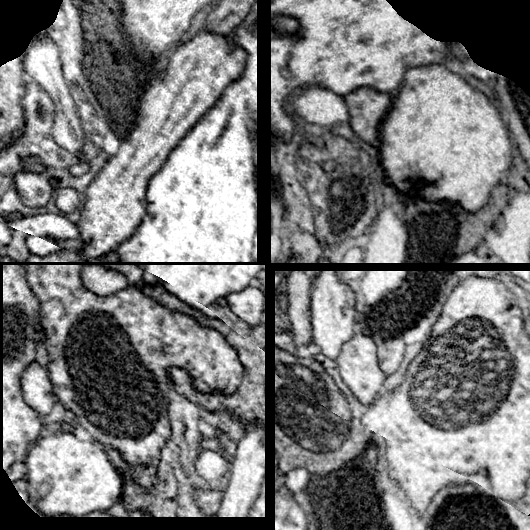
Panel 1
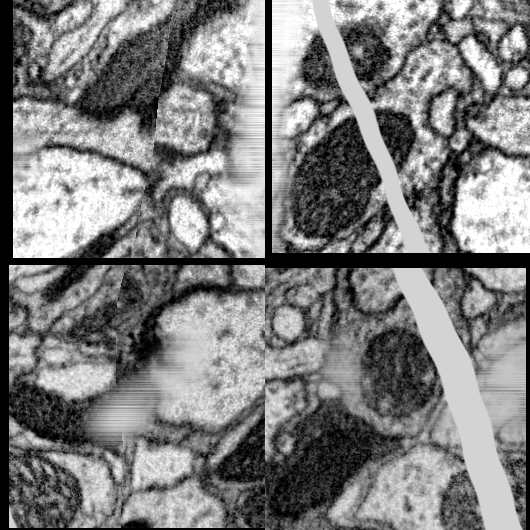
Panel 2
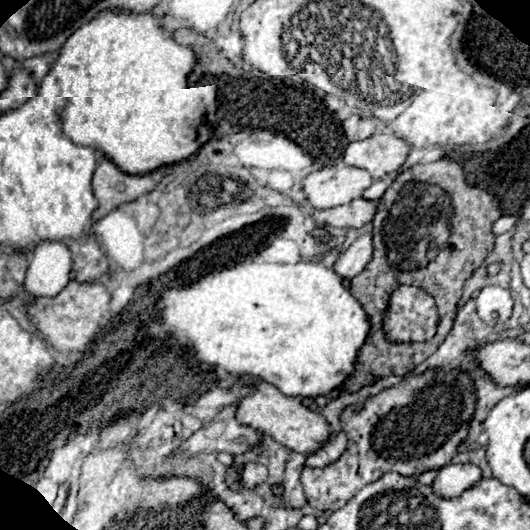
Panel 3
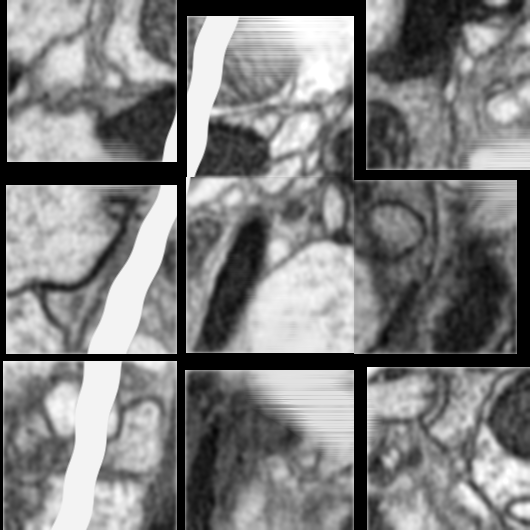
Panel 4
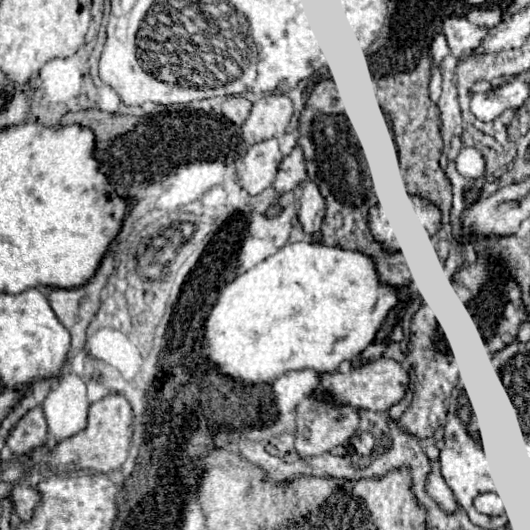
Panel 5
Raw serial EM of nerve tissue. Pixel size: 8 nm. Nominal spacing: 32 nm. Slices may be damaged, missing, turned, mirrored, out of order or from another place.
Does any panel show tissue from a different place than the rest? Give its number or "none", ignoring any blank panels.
none

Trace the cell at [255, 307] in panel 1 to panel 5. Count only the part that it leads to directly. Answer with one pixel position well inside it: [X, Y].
[312, 208]

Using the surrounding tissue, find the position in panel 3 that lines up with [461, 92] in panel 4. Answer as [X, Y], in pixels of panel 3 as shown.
[515, 231]

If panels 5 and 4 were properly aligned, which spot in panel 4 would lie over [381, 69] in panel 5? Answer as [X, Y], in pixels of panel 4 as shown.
[394, 70]

